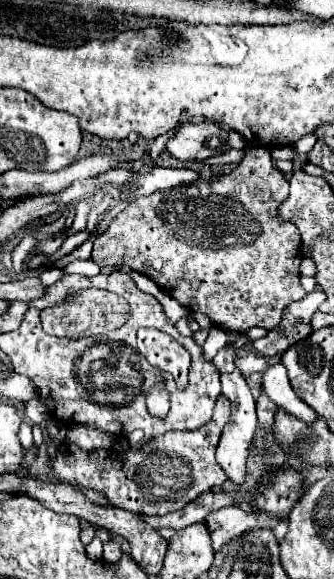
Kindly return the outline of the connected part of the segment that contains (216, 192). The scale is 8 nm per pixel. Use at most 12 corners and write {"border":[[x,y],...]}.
{"border":[[248,147],[134,199],[92,261],[234,333],[300,287],[288,181]]}

